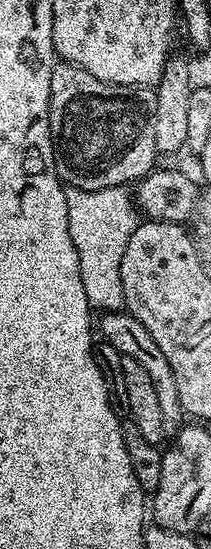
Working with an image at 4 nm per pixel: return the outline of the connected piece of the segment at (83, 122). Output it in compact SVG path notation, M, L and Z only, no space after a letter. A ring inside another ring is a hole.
M59 62L51 79L49 110L55 168L64 185L81 190L121 188L134 185L156 167L153 126L157 98L151 88L101 82L81 66Z

